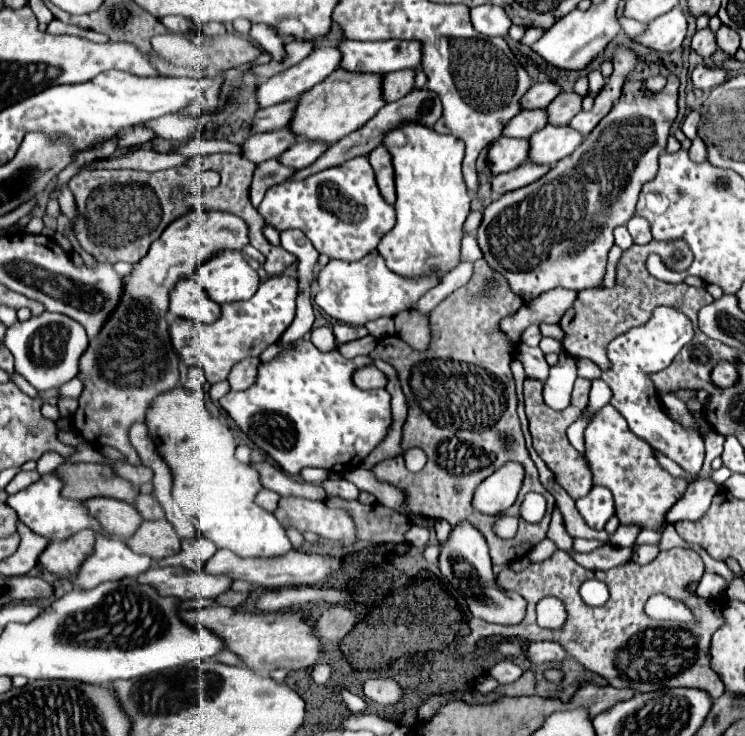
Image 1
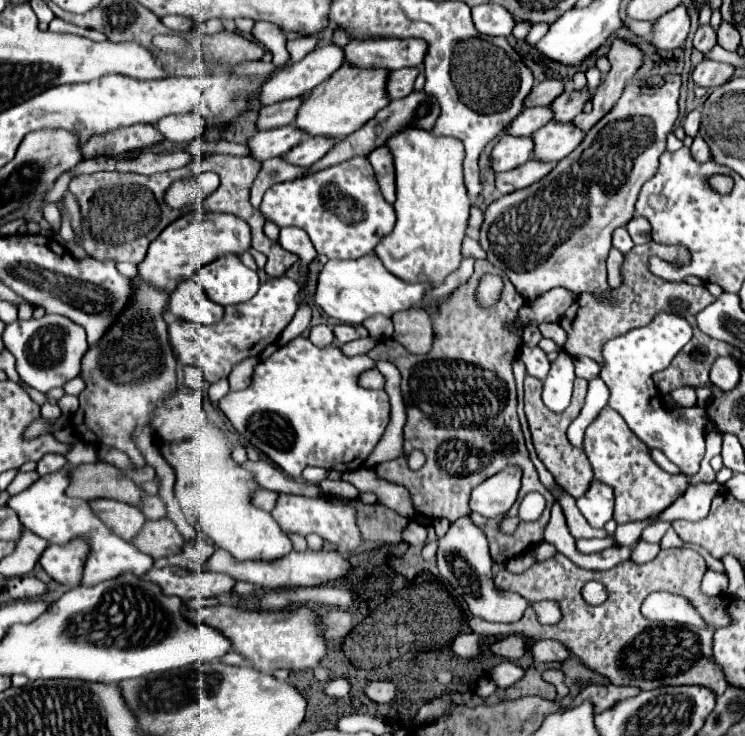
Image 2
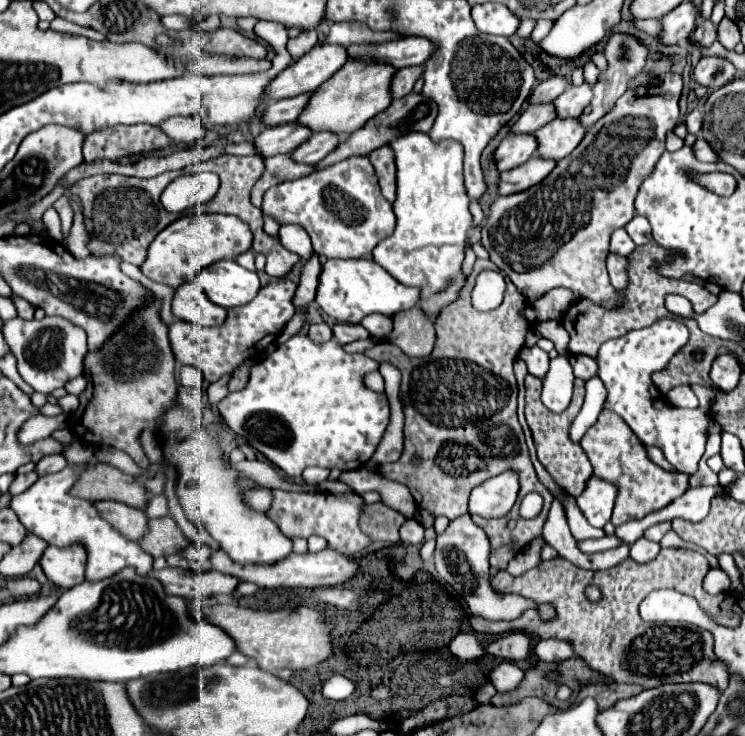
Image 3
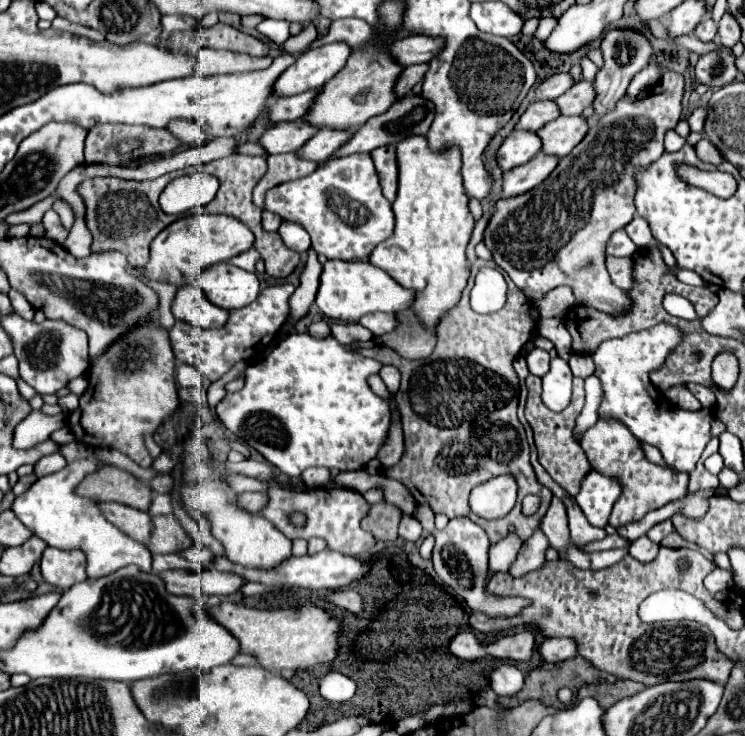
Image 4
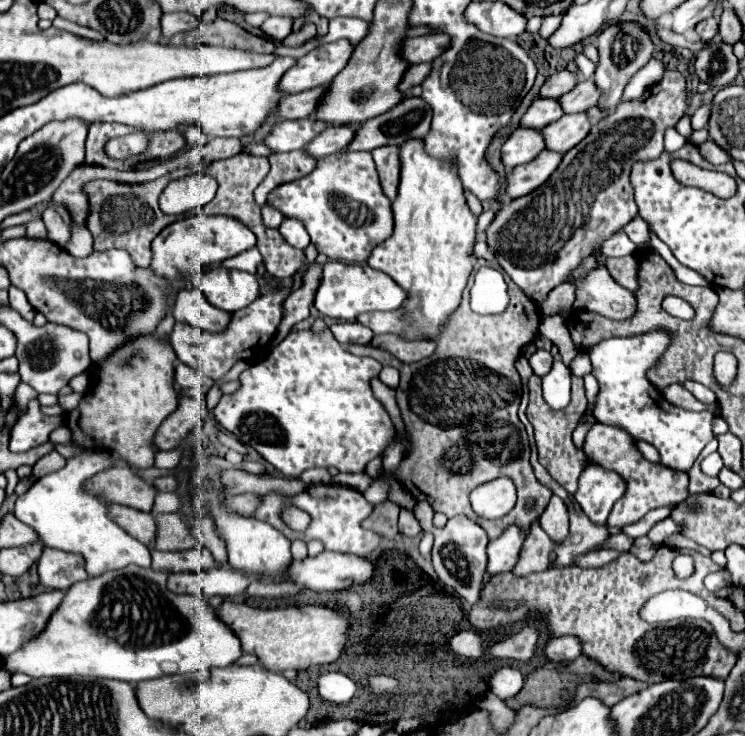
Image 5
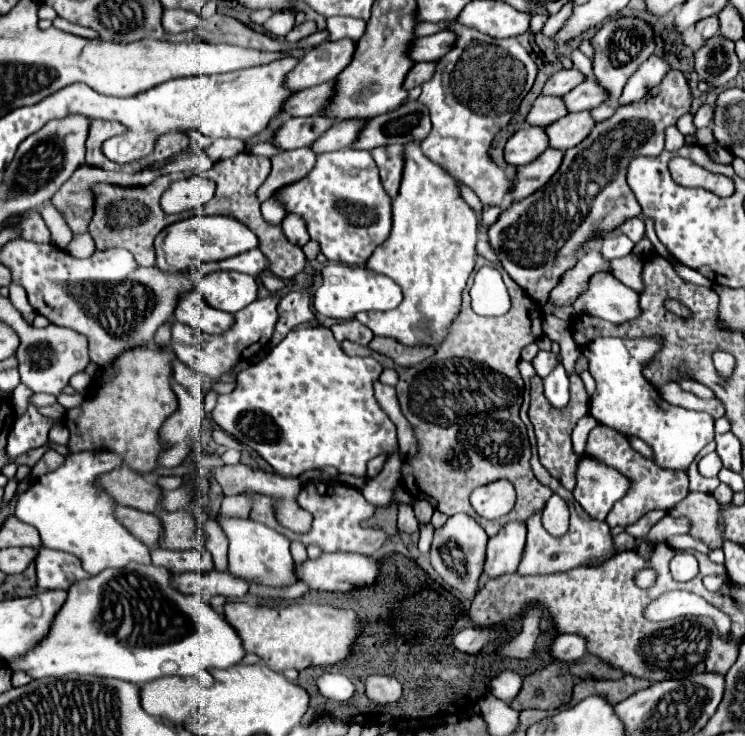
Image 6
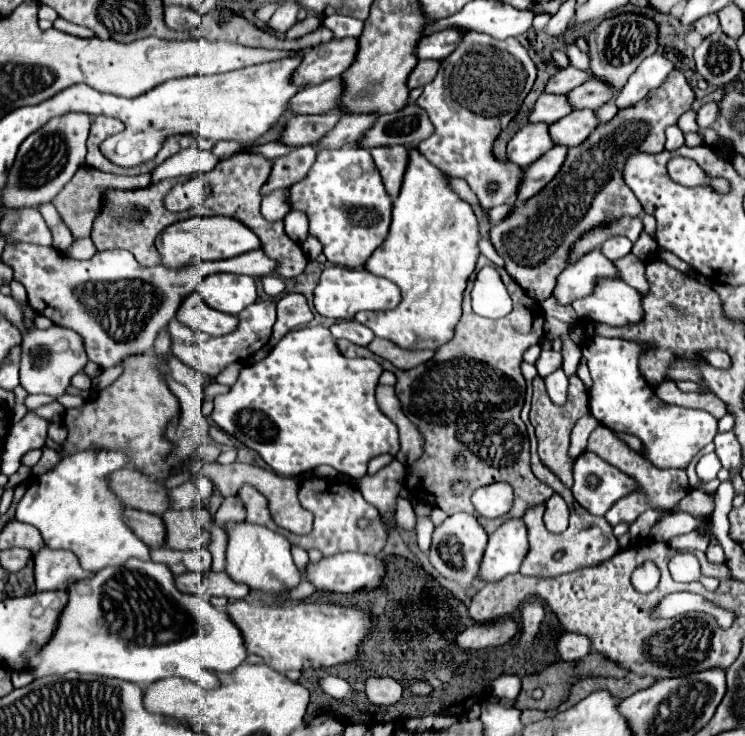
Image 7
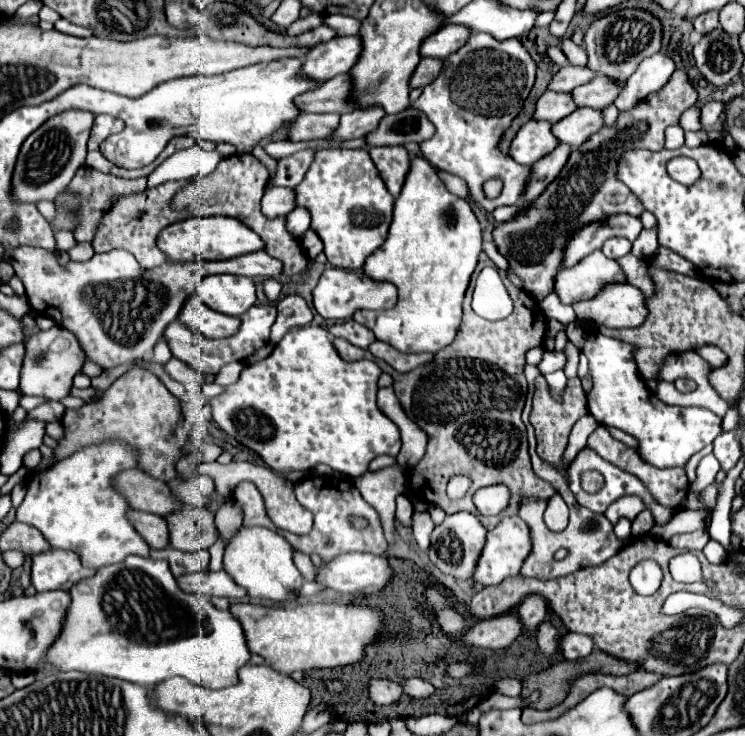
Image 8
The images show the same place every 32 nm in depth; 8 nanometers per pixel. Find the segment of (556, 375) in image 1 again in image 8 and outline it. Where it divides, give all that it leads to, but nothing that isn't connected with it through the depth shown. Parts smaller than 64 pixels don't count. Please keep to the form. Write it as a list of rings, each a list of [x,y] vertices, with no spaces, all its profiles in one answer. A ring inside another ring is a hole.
[[[556,370],[556,372],[548,374],[546,376],[546,382],[548,382],[548,388],[550,388],[552,398],[560,402],[562,400],[562,394],[564,394],[564,388],[566,388],[566,382],[568,382],[564,370]]]

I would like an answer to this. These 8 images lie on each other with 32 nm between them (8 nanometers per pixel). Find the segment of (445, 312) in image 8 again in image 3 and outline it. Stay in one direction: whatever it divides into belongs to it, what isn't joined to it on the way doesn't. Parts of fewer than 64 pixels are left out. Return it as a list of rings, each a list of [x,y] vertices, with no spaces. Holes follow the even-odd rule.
[[[406,132],[402,138],[392,140],[390,148],[394,150],[396,168],[398,168],[398,194],[394,200],[394,214],[398,220],[396,220],[396,228],[394,228],[392,236],[384,238],[374,248],[374,260],[402,284],[420,286],[422,288],[420,308],[430,318],[434,318],[436,314],[440,314],[440,310],[446,304],[456,300],[460,288],[464,286],[464,276],[460,272],[460,266],[464,260],[464,242],[466,242],[468,230],[472,226],[472,216],[468,212],[470,198],[466,194],[464,180],[462,180],[464,148],[460,148],[460,144],[456,144],[456,140],[434,142],[424,132]],[[448,280],[454,280],[454,284],[450,288],[446,288]],[[370,314],[362,320],[362,326],[370,332],[372,338],[376,340],[382,340],[390,334],[390,328],[392,328],[392,318],[390,316],[382,316],[382,314]]]

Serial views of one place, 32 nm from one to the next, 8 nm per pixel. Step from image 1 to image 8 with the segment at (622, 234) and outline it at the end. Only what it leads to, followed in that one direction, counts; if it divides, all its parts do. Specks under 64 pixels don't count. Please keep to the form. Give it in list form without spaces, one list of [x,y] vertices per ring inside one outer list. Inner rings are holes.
[[[610,238],[610,240],[604,242],[602,252],[604,252],[604,256],[608,256],[612,260],[618,260],[618,258],[626,256],[630,252],[630,248],[632,248],[630,240],[626,240],[626,238]]]

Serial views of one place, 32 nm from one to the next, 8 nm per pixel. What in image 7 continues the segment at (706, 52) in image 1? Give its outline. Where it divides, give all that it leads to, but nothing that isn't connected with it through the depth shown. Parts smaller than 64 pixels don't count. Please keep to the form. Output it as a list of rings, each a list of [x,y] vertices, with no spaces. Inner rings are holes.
[[[716,14],[704,16],[704,18],[696,20],[694,28],[696,28],[696,32],[700,32],[704,38],[708,38],[712,32],[716,32],[716,30],[720,28],[720,24],[718,24],[718,16],[716,16]]]

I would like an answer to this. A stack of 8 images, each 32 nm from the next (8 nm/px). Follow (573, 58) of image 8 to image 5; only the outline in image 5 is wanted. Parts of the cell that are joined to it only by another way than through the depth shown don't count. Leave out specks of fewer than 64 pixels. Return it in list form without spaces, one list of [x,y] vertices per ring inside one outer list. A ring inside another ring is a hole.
[[[584,54],[576,58],[576,64],[578,64],[578,68],[580,68],[580,74],[582,74],[582,78],[592,78],[592,76],[594,76],[596,64],[594,64],[594,62],[590,62],[590,60],[588,60]]]

